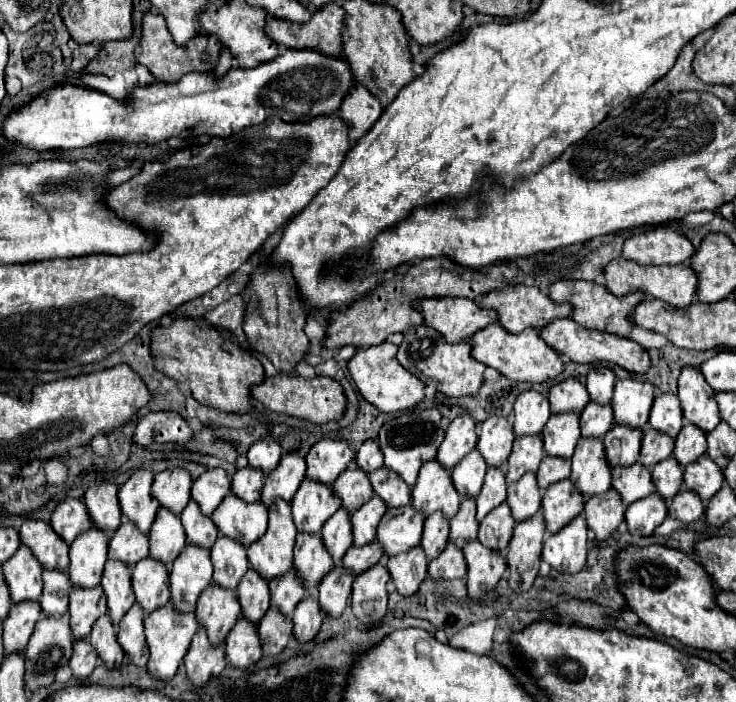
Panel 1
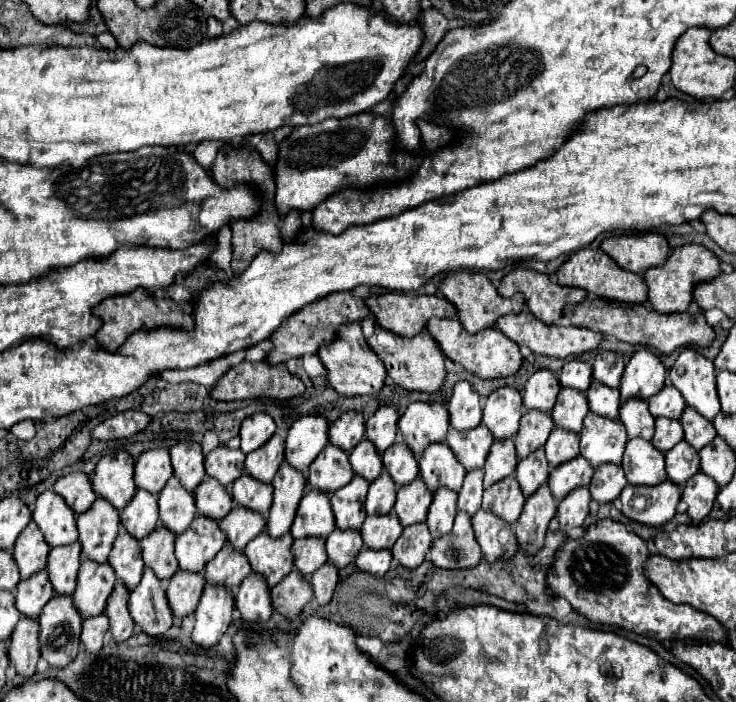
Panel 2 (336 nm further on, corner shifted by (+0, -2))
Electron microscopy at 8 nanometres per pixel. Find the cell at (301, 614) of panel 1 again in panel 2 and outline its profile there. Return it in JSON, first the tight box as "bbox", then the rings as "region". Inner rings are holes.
{"bbox":[311,564,339,606],"region":[[[323,564],[317,572],[313,572],[311,576],[311,588],[315,594],[315,600],[319,606],[327,606],[331,602],[333,590],[337,586],[339,578],[337,578],[337,570],[333,568],[333,564]]]}

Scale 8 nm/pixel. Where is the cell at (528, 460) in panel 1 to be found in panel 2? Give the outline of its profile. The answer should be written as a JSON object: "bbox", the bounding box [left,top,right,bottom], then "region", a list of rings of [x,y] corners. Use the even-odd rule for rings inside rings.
{"bbox":[515,410,553,458],"region":[[[527,410],[521,416],[521,426],[519,426],[519,432],[515,434],[517,458],[525,458],[537,448],[543,448],[551,430],[553,430],[553,420],[549,414]]]}

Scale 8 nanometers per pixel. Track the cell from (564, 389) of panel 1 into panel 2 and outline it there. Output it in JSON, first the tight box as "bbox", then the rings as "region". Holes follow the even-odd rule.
{"bbox":[559,360,591,392],"region":[[[571,360],[563,366],[559,374],[559,382],[563,388],[575,388],[575,390],[587,392],[591,384],[591,366],[581,360]]]}

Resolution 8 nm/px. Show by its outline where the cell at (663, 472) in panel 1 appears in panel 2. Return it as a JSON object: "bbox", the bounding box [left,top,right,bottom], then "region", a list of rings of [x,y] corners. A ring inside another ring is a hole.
{"bbox":[665,440,699,484],"region":[[[681,440],[673,450],[665,454],[665,468],[673,484],[685,484],[695,472],[699,472],[699,454],[693,446]]]}

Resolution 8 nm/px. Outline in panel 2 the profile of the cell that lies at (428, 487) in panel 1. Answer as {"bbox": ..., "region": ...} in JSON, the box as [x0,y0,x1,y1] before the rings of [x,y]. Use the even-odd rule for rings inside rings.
{"bbox":[419,442,467,492],"region":[[[441,442],[429,446],[427,452],[423,452],[423,456],[419,458],[419,474],[431,492],[443,486],[453,492],[459,492],[467,472],[457,462],[451,448],[445,442]]]}

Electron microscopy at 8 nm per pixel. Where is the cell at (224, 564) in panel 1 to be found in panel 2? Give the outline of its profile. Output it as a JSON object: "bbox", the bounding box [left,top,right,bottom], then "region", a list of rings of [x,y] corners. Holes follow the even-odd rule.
{"bbox":[219,506,265,550],"region":[[[235,506],[225,518],[219,520],[219,528],[235,550],[243,550],[253,538],[257,538],[265,530],[265,518],[257,512]]]}

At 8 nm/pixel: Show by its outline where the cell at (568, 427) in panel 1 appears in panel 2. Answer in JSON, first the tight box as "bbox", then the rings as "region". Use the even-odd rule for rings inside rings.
{"bbox":[551,388,587,432],"region":[[[561,388],[557,404],[553,406],[551,418],[557,428],[563,428],[567,432],[581,432],[581,422],[587,416],[587,396],[573,388]]]}

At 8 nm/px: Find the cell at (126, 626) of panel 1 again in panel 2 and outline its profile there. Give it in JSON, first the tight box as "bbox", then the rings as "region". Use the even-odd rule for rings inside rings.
{"bbox":[129,568,173,636],"region":[[[145,568],[141,584],[131,592],[129,614],[137,630],[147,636],[159,636],[173,626],[165,588],[149,568]]]}

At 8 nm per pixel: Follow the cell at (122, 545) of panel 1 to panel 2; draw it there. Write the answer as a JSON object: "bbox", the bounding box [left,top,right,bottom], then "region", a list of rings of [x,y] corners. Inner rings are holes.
{"bbox":[121,490,159,542],"region":[[[137,490],[133,500],[127,504],[127,508],[121,512],[121,526],[139,542],[149,532],[153,532],[159,526],[157,516],[157,496]]]}

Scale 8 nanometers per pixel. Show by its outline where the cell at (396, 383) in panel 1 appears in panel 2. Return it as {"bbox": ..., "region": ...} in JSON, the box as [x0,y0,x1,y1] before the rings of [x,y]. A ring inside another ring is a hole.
{"bbox":[319,324,385,398],"region":[[[349,324],[343,326],[337,334],[337,338],[331,344],[325,344],[319,348],[319,358],[323,360],[325,368],[329,370],[329,384],[345,398],[353,398],[353,396],[369,396],[369,394],[377,394],[383,390],[385,386],[385,366],[381,364],[379,356],[369,348],[361,326],[359,324]]]}

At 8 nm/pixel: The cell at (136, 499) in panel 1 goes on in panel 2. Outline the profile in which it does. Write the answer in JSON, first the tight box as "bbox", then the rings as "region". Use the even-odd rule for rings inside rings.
{"bbox":[135,448,173,494],"region":[[[165,448],[147,450],[135,462],[135,486],[151,494],[159,494],[171,476],[173,468]]]}

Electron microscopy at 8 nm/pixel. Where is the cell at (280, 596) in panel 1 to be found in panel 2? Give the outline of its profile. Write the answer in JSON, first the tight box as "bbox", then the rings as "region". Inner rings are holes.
{"bbox":[291,538,327,576],"region":[[[321,538],[293,540],[291,552],[293,552],[293,570],[297,570],[303,576],[311,576],[327,562],[325,540]]]}

